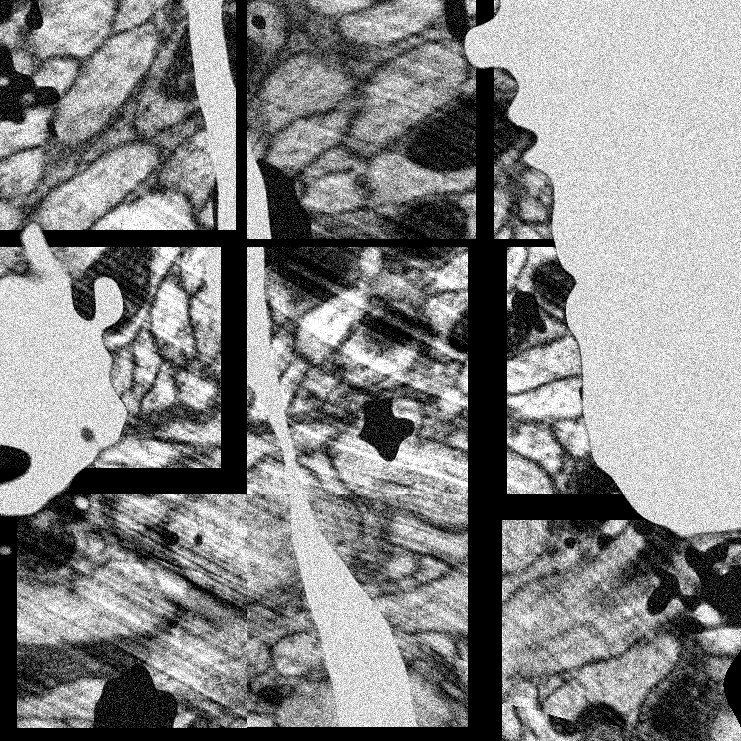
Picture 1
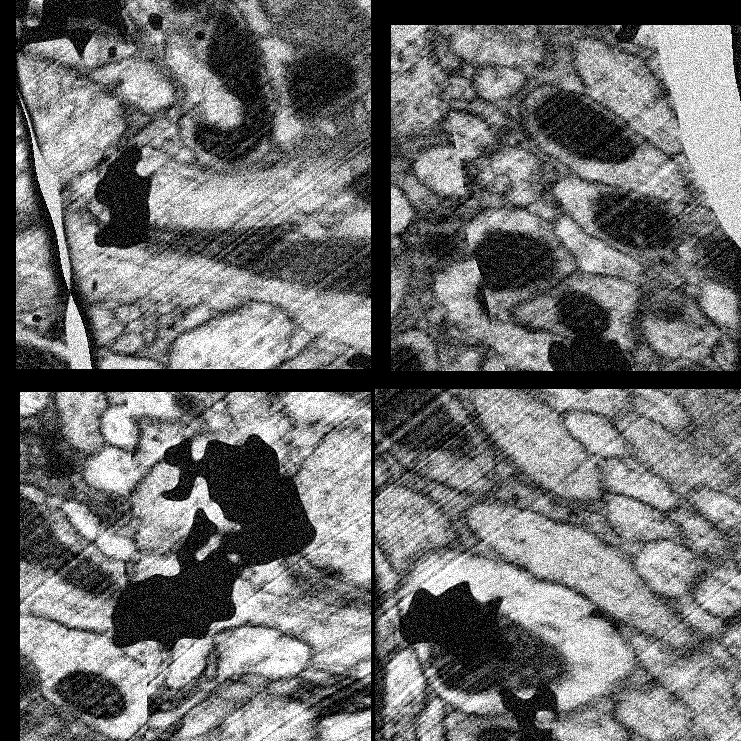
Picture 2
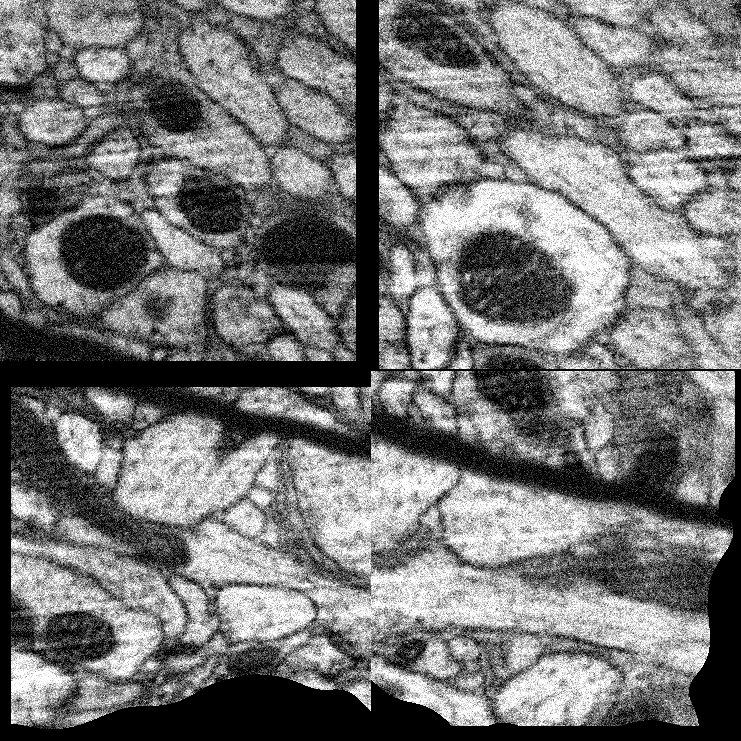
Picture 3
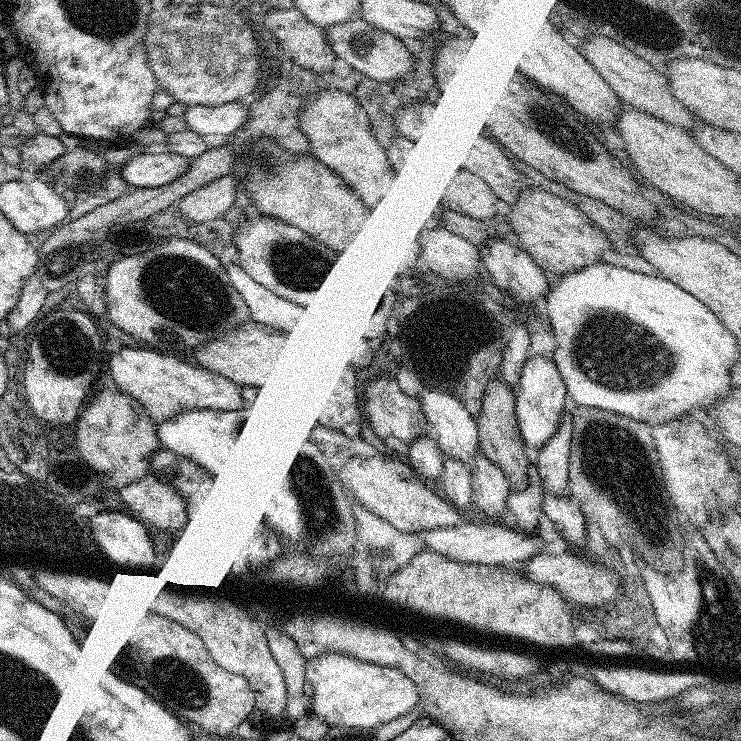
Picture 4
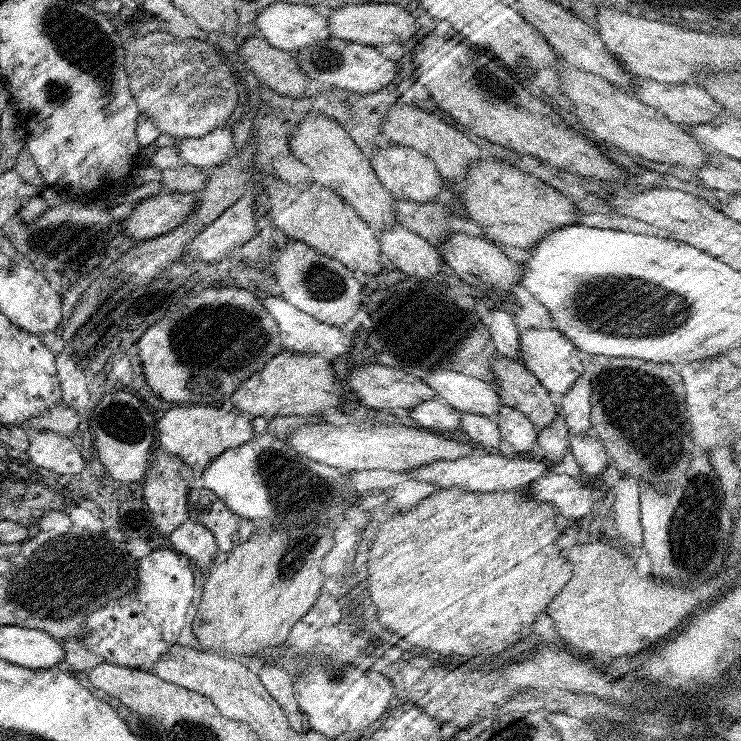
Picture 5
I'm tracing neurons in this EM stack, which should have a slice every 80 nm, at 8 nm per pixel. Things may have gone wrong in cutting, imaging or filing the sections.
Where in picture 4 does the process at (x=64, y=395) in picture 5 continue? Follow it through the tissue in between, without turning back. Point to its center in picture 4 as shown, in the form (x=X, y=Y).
(x=32, y=297)

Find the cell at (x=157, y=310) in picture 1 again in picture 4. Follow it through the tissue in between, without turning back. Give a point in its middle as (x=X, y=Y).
(x=540, y=401)

